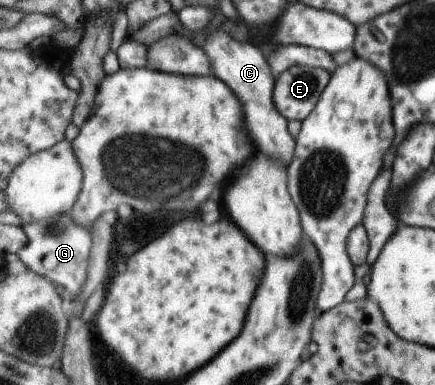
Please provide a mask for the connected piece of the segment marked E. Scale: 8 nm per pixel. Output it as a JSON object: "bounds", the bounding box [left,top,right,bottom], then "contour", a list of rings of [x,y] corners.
{"bounds":[273,65,331,121],"contour":[[[304,65],[290,67],[275,79],[273,90],[274,104],[289,121],[303,121],[316,108],[330,79],[331,72],[325,68]]]}

